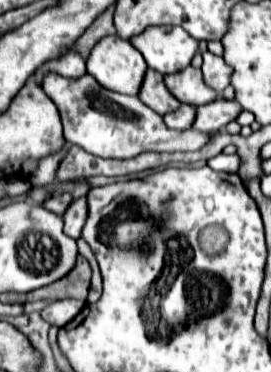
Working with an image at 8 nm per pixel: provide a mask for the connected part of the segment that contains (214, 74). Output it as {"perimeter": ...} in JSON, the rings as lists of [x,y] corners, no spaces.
{"perimeter":[[[205,51],[203,53],[203,77],[211,89],[221,93],[231,83],[231,69],[223,61],[223,57],[217,57],[217,55]]]}

